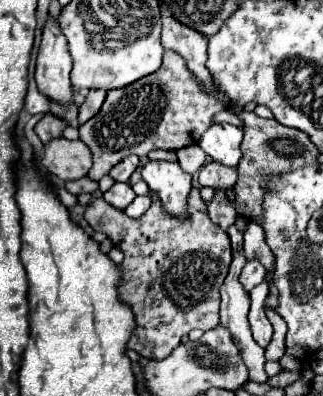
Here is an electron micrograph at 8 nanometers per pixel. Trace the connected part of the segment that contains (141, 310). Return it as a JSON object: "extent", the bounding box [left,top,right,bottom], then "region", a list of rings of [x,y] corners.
{"extent":[85,188,231,360],"region":[[[192,188],[188,197],[188,216],[181,218],[169,216],[165,208],[161,208],[161,200],[157,194],[149,190],[151,206],[141,218],[129,218],[125,212],[111,208],[103,198],[93,200],[85,210],[85,220],[91,224],[95,232],[105,232],[107,238],[119,248],[125,258],[121,262],[121,280],[119,280],[119,300],[125,302],[135,314],[135,330],[127,342],[127,348],[137,354],[153,360],[163,360],[171,354],[173,348],[179,346],[181,338],[187,336],[193,328],[207,330],[219,324],[219,288],[227,276],[231,264],[231,242],[225,230],[213,224],[207,216],[207,206],[201,200],[200,189]]]}

